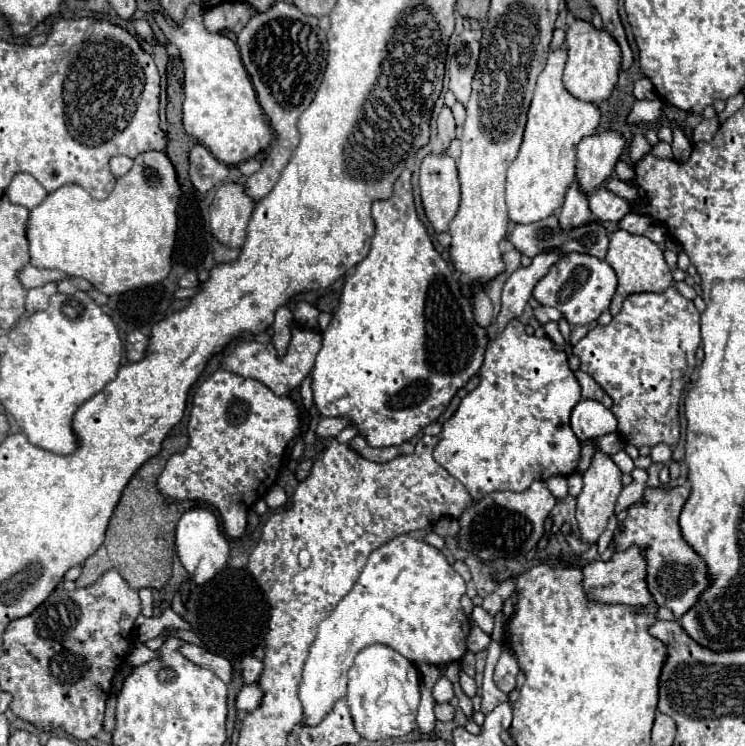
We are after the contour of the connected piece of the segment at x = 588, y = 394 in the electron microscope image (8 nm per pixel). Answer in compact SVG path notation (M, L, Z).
M575 371L575 377L577 377L579 385L581 385L581 397L583 399L595 399L595 401L603 403L607 409L611 409L611 397L601 389L601 385L595 379L591 379L583 371Z

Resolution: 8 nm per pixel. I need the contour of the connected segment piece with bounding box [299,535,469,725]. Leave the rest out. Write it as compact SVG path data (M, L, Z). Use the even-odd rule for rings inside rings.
M399 535L393 541L381 545L375 549L365 569L361 571L359 579L355 581L353 589L339 601L335 611L319 623L317 637L311 643L309 657L303 667L303 677L299 683L299 699L303 703L305 721L307 725L317 725L335 705L337 699L345 697L347 693L347 669L353 665L355 655L373 643L383 643L395 651L399 651L405 659L411 663L423 665L437 665L443 667L447 663L461 661L467 647L463 647L463 637L467 639L469 633L469 621L465 617L465 633L463 633L463 609L461 609L461 597L465 595L465 581L463 577L449 565L447 557L427 545L425 541L413 539L409 535Z

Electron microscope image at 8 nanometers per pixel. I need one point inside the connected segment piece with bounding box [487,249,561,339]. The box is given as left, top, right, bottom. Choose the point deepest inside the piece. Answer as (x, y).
(517, 290)

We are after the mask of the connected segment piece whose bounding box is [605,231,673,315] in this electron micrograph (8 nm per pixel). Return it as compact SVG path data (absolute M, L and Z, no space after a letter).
M615 231L611 235L611 243L609 243L609 251L607 251L605 261L613 267L613 271L617 273L617 279L619 279L617 293L615 293L611 307L609 307L611 315L617 315L621 311L621 303L627 295L633 295L633 293L663 293L673 283L673 275L671 275L665 259L663 259L661 247L647 237L631 235L627 231Z

